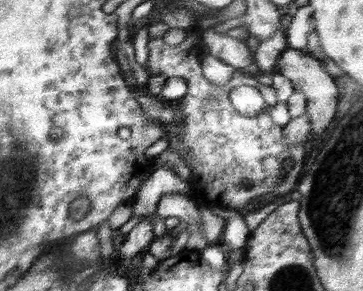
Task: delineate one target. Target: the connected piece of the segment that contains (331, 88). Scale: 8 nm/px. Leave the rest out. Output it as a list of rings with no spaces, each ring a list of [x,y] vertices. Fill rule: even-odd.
[[[285,49],[277,60],[279,73],[292,82],[294,91],[299,91],[306,98],[306,113],[311,121],[311,130],[313,138],[317,140],[322,132],[329,127],[337,112],[338,88],[333,81],[333,77],[327,74],[324,65],[314,56],[309,55],[302,49]]]

